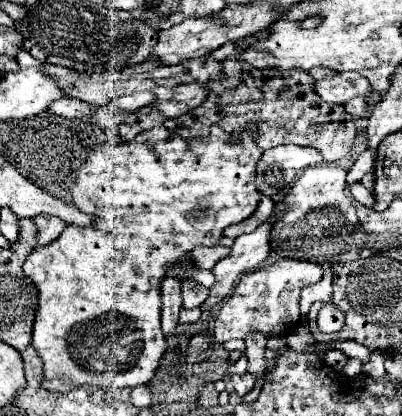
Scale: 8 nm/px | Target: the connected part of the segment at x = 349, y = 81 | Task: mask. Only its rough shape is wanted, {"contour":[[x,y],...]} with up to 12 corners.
{"contour":[[336,73],[314,81],[314,91],[328,103],[362,95],[372,87],[358,73]]}

